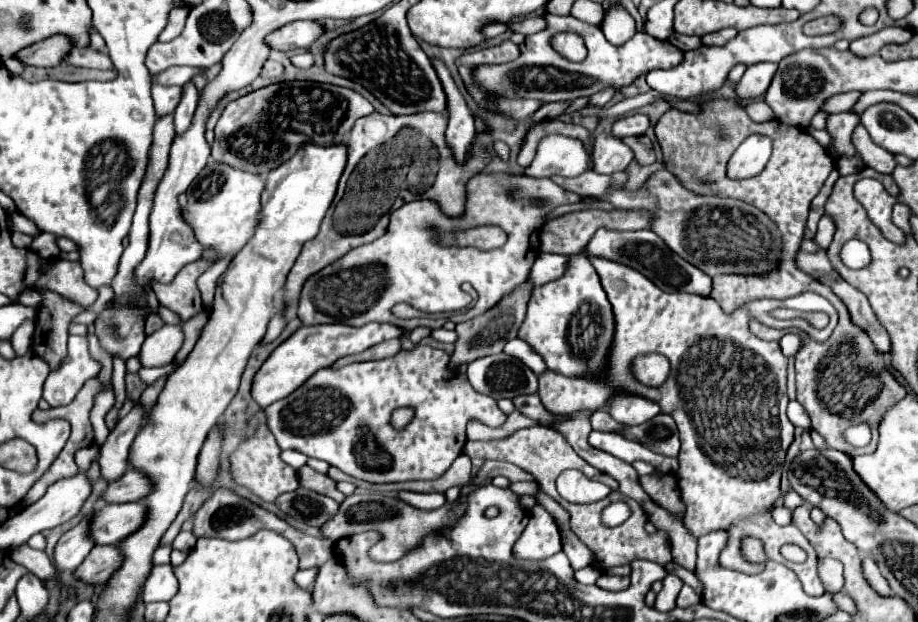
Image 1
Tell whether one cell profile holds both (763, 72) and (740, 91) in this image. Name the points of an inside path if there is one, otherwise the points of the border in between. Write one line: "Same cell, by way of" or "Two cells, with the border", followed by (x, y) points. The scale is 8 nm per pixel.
Same cell, by way of (747, 81)

